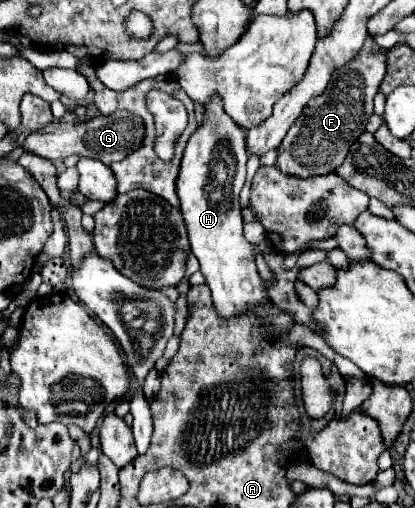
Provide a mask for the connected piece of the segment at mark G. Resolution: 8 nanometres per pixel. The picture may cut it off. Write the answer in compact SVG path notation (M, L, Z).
M119 110L113 112L111 116L95 116L91 120L85 122L53 122L45 128L39 128L35 132L31 132L25 140L25 150L39 154L51 162L61 162L65 156L77 154L77 156L91 156L95 160L101 160L103 164L113 164L117 160L123 160L125 156L129 156L131 152L135 152L137 148L141 148L143 144L143 136L145 136L145 124L139 116L127 112L127 110Z

